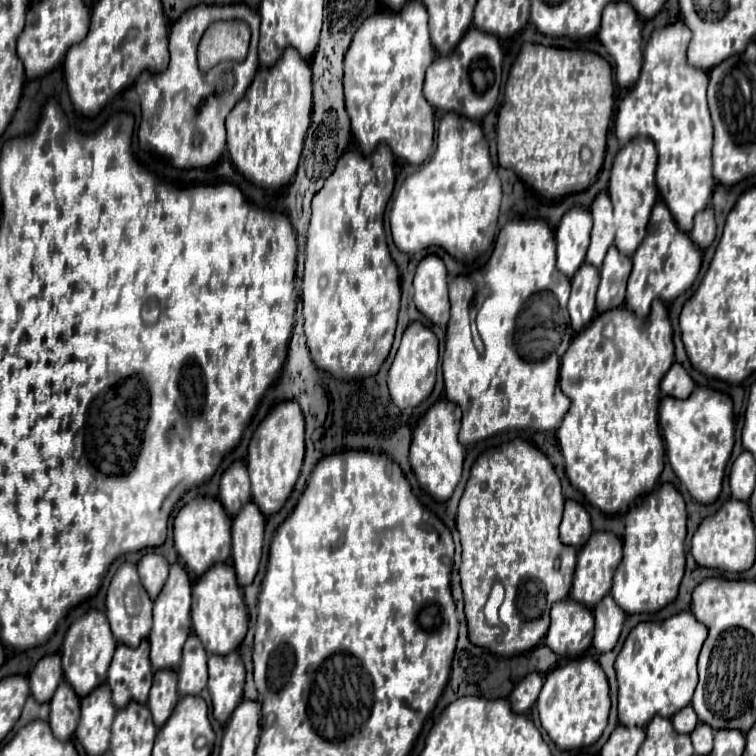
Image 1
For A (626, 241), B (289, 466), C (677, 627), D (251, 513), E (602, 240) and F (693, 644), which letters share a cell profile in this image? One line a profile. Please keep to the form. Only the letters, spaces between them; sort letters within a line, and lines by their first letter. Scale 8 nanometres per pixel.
A
B
C F
D
E

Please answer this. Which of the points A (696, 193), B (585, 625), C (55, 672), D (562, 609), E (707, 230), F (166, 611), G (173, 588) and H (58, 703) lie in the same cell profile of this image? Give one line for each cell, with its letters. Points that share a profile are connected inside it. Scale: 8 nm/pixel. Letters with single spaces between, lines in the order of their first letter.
A
B D
C
E
F G
H

